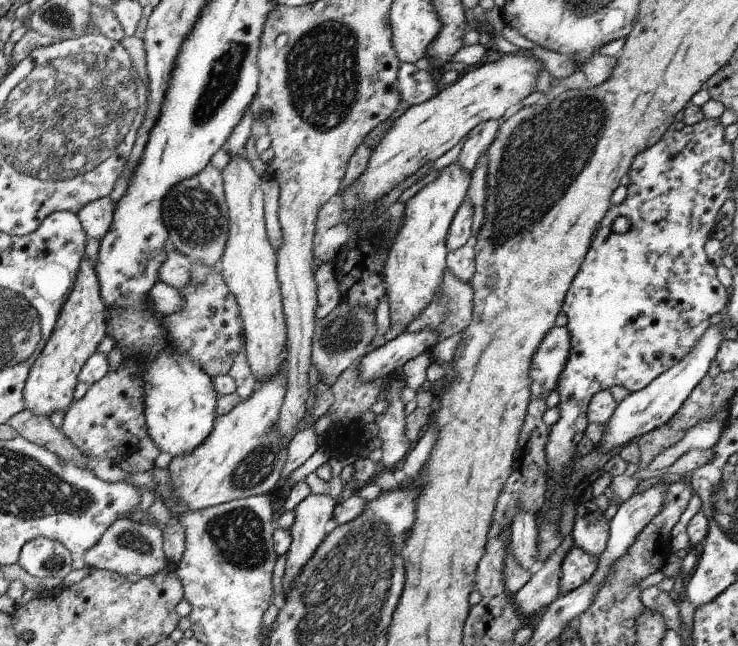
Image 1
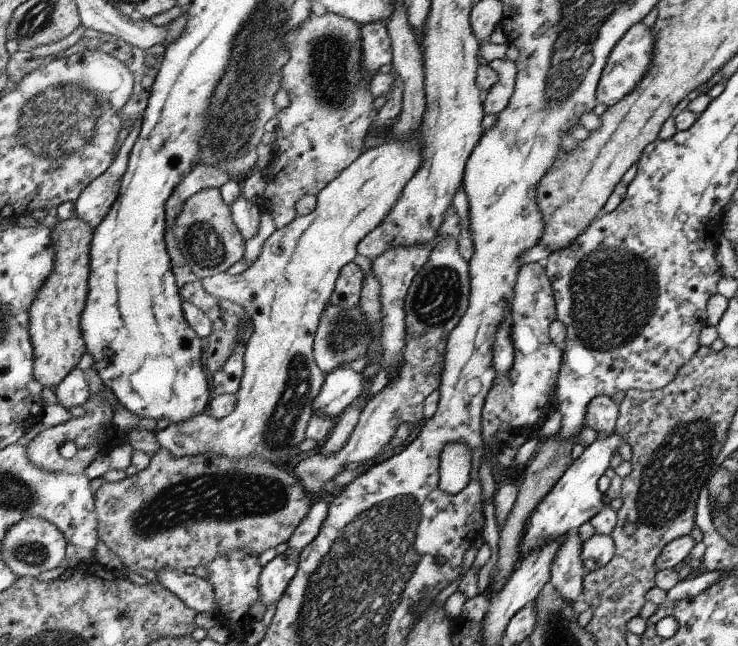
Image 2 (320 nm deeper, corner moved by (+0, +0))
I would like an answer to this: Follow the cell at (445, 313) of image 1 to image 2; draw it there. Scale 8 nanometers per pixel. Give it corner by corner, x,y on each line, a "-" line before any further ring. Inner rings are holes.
452,237
443,238
432,250
426,266
415,276
414,282
407,292
406,311
407,311
407,338
406,348
403,352
403,362
397,370
397,375
368,402
366,402
359,421
355,424
354,430
348,439
348,442
335,454
329,457
323,457
320,452
315,451
302,457
293,465
296,476
300,477
304,486
309,491
318,495
323,489
324,483
332,480
336,474
343,471
343,466
349,462
370,462
373,463
374,456
379,450
388,449
388,444
396,429
402,422
409,425
423,423
424,400
439,388
443,372
443,364
446,362
447,340
451,332
462,322
463,316
470,306
471,277
469,276
470,264
464,260
459,251
458,239

